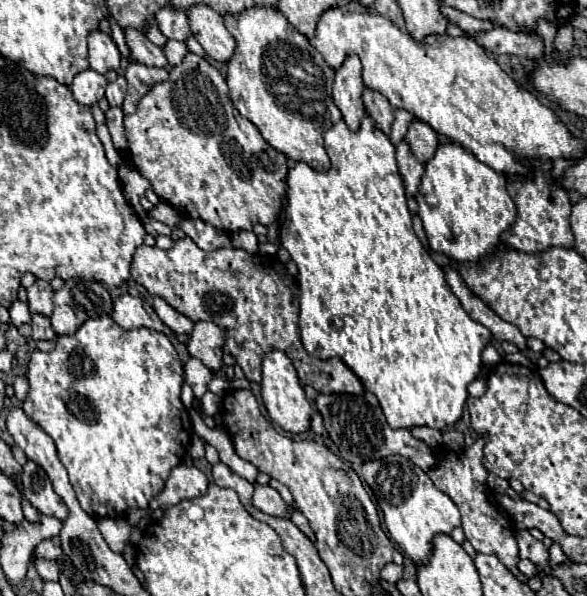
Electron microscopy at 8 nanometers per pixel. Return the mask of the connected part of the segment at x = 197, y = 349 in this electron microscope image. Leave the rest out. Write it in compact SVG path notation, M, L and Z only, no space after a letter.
M196 322L186 342L188 354L202 360L210 370L218 370L222 366L222 346L224 330L214 322Z

